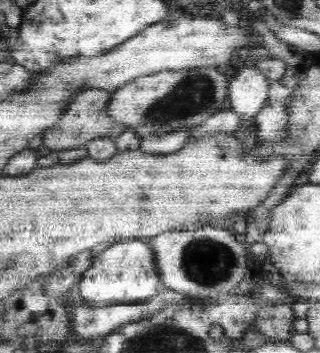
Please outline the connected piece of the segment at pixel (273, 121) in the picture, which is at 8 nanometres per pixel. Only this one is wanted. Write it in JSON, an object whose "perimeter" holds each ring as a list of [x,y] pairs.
{"perimeter":[[[289,67],[283,79],[273,82],[269,91],[268,102],[256,114],[258,140],[273,139],[280,135],[280,129],[284,126],[284,103],[288,100],[288,91],[297,83],[303,75],[303,70]]]}

